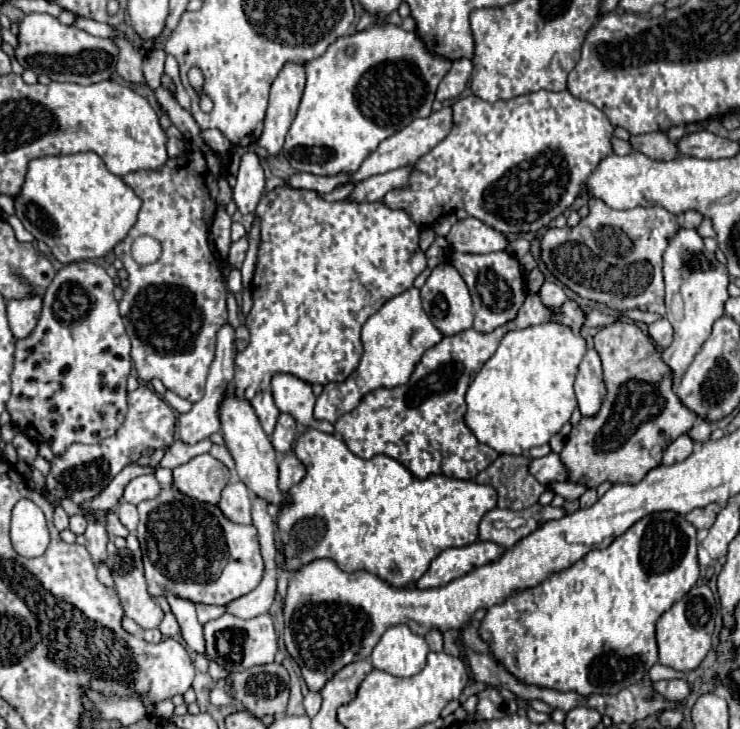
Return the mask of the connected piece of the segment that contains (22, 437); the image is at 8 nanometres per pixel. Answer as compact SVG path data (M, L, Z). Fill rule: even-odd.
M17 432L15 438L13 438L13 446L15 446L19 458L23 458L23 460L27 460L27 462L33 462L33 460L37 458L37 448L39 448L39 446L35 446L35 442L33 442L27 434Z

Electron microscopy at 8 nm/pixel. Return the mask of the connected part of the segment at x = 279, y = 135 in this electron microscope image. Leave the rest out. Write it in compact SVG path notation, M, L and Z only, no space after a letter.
M285 64L271 86L269 108L265 114L265 128L257 144L271 156L283 148L285 134L297 114L297 106L305 88L305 68L301 64Z

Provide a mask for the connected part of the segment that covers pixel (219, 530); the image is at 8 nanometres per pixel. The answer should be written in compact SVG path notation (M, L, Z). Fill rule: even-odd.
M175 486L161 490L153 500L141 502L137 510L141 518L137 538L143 552L147 592L153 600L171 592L191 602L225 606L255 590L261 582L265 564L253 524L235 524L219 506L189 498Z

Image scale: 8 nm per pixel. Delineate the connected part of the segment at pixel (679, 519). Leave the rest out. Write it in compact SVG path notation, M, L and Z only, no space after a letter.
M673 510L655 512L655 514L649 514L649 516L643 516L641 520L637 520L625 534L621 534L617 540L613 540L611 546L607 546L605 550L591 550L581 560L577 560L571 568L553 574L543 584L529 588L521 594L515 594L501 604L491 606L487 610L487 616L481 622L479 634L483 640L487 640L495 660L501 662L511 674L521 678L521 682L525 682L525 684L537 684L537 686L545 686L545 688L553 688L553 690L561 690L561 692L573 690L581 696L617 694L619 690L641 682L647 676L647 672L651 670L651 666L657 664L659 658L657 658L657 642L655 642L655 622L659 620L659 616L665 610L669 610L669 606L673 606L677 600L681 600L691 590L691 586L697 582L697 578L699 578L699 564L697 564L697 530L695 530L695 526L691 522L687 522L683 514L677 514Z

